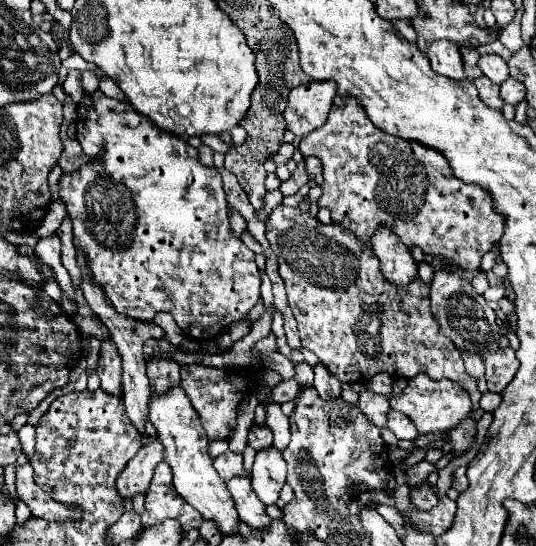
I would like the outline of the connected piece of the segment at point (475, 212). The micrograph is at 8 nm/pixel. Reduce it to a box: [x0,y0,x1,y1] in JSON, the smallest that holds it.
[298,97,504,271]

